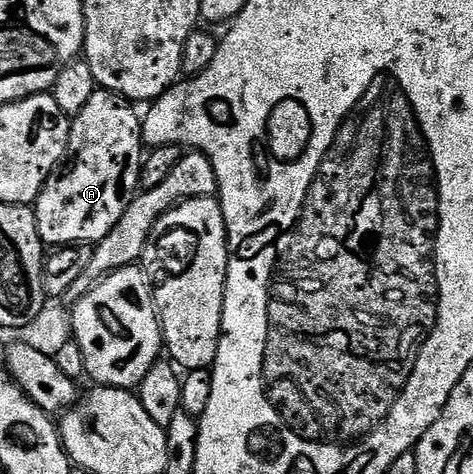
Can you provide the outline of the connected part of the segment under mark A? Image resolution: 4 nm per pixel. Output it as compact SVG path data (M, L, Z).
M96 90L88 98L88 106L73 117L68 163L48 178L33 205L43 245L94 246L109 234L134 201L142 179L144 129L139 113L129 107L133 108L123 97Z

